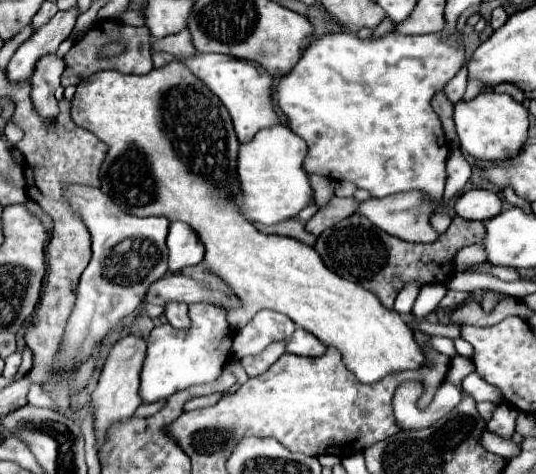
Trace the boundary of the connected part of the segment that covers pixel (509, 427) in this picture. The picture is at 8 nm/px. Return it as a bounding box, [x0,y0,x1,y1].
[487,404,519,438]

